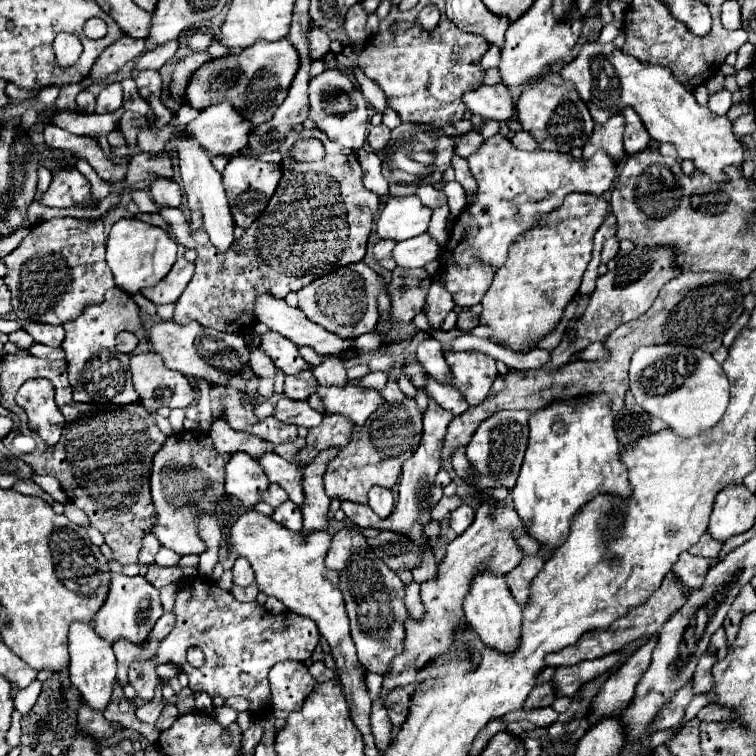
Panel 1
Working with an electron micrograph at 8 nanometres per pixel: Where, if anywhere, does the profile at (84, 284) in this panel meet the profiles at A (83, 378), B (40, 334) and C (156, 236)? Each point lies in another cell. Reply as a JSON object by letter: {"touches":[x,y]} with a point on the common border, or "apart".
{"A":{"touches":[89,305]},"B":{"touches":[45,323]},"C":{"touches":[106,261]}}

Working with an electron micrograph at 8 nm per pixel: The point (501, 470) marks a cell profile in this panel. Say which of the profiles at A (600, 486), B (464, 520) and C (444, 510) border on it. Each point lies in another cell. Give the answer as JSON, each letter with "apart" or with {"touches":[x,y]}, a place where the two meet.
{"A":{"touches":[525,450]},"B":"apart","C":"apart"}

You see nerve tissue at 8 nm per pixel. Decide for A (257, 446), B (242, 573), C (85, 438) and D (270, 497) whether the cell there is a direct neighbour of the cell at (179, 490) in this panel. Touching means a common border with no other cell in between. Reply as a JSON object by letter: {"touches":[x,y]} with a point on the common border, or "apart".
{"A":{"touches":[215,447]},"B":"apart","C":{"touches":[150,488]},"D":"apart"}

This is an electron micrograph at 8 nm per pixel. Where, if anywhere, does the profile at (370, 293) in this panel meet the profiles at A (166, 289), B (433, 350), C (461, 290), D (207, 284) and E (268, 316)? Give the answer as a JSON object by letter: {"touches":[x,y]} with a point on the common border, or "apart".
{"A":"apart","B":"apart","C":"apart","D":{"touches":[327,273]},"E":{"touches":[321,326]}}

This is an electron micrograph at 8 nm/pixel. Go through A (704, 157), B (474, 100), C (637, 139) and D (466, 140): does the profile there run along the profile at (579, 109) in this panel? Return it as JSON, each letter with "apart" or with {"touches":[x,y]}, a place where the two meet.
{"A":{"touches":[578,95]},"B":{"touches":[515,109]},"C":"apart","D":"apart"}

